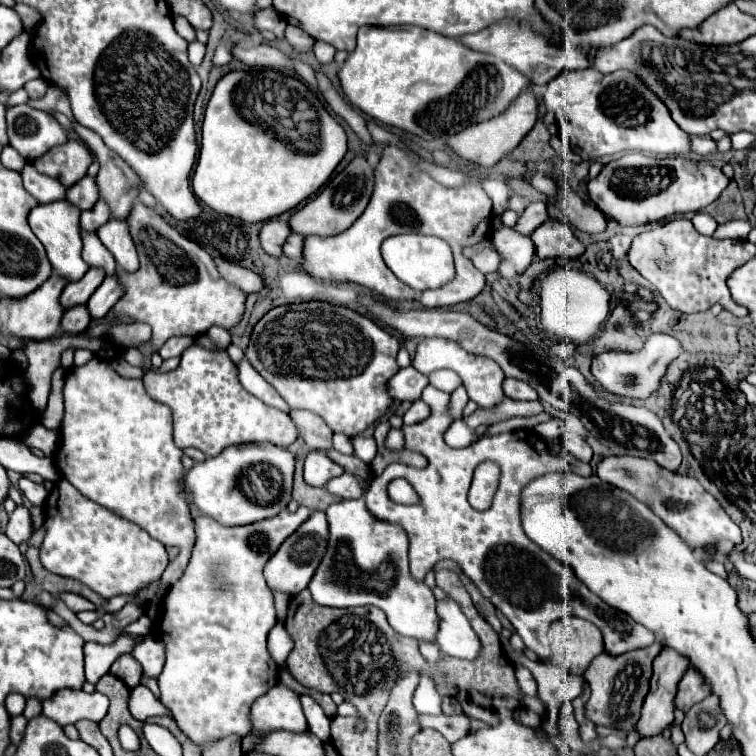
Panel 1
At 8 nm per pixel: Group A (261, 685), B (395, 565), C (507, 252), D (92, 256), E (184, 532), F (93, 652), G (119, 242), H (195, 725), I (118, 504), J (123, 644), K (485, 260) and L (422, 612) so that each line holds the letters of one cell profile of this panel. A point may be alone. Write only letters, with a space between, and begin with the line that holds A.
A H
B L
C
D
E I
F J
G
K

